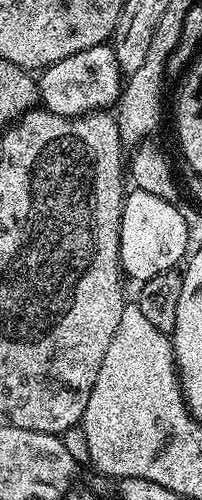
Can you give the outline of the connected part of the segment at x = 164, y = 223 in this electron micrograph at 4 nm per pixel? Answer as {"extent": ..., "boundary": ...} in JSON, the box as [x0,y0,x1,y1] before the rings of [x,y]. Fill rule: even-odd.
{"extent":[120,188,186,283],"boundary":[[[133,188],[124,198],[124,210],[120,216],[120,267],[123,276],[133,277],[136,283],[141,283],[167,269],[177,268],[186,257],[186,237],[186,222],[173,202]]]}

